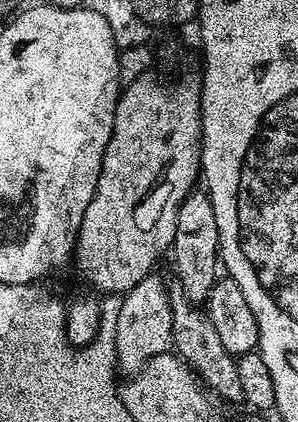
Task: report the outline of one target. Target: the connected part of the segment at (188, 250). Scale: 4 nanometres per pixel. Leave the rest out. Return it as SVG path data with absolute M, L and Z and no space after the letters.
M191 190L176 214L176 234L172 245L173 256L174 272L178 275L177 283L183 294L193 302L204 302L210 297L212 286L217 280L215 265L220 258L216 210L212 210L212 202L205 191Z

